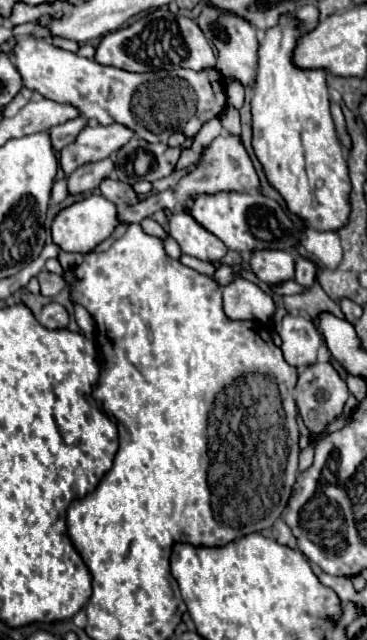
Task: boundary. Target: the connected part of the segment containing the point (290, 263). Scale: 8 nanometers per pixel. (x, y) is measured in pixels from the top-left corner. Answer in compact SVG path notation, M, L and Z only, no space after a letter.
M263 249L255 251L249 257L251 271L253 275L263 281L265 285L279 285L283 281L293 279L295 271L295 259L287 251L273 251L273 249Z

